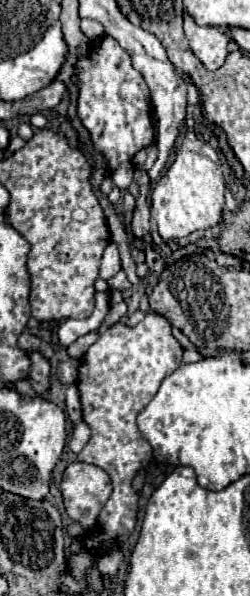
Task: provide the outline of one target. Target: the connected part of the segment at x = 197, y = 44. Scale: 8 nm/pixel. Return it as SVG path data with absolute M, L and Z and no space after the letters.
M185 16L185 36L193 54L203 62L207 70L219 70L227 60L229 38L221 28L197 26L193 18Z

